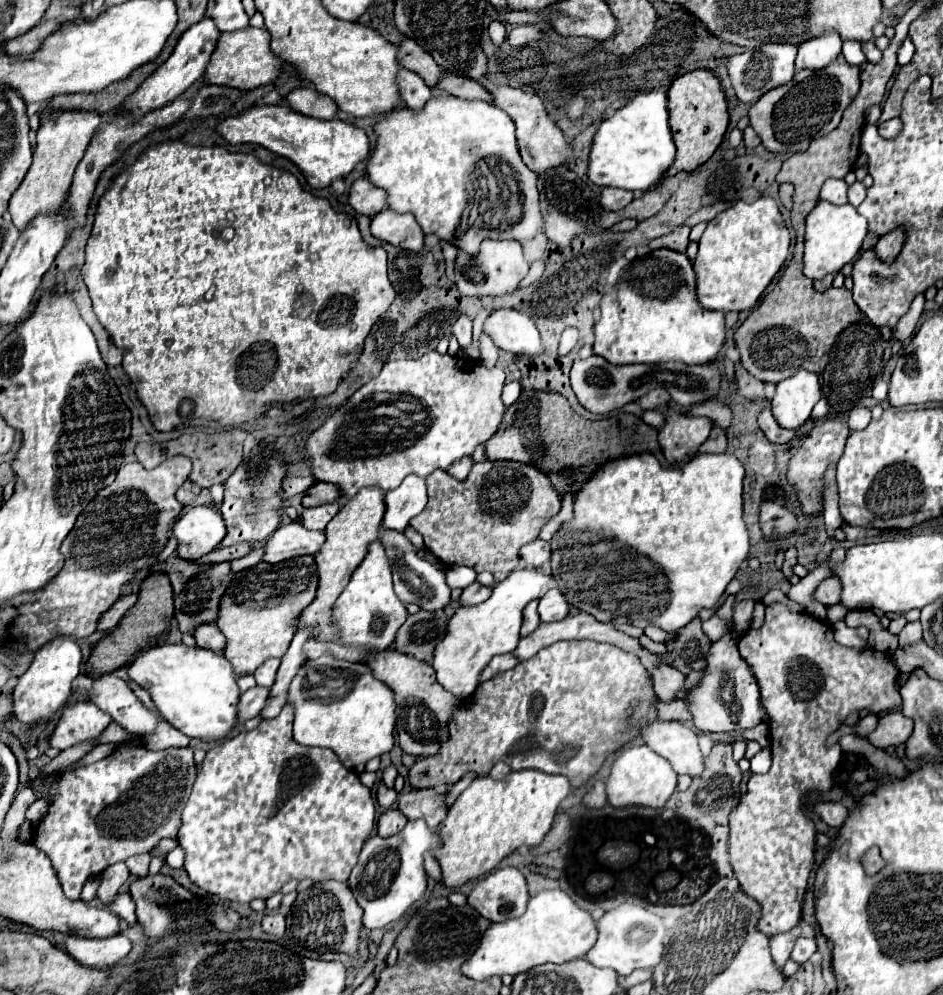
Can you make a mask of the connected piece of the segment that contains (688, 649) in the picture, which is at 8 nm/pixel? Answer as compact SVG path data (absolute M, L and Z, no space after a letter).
M693 618L681 632L669 634L667 652L661 654L661 662L677 668L683 674L705 668L705 656L711 640L701 630L701 620Z

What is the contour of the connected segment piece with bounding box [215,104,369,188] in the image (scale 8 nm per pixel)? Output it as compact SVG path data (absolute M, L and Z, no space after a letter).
M253 106L239 116L221 120L215 126L229 144L259 144L283 158L289 158L305 176L311 188L327 188L335 178L345 178L369 154L369 138L361 128L339 118L319 120L293 112L289 106Z

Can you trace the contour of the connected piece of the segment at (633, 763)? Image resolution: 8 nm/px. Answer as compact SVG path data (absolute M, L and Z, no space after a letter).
M635 744L625 748L611 766L611 774L605 780L607 786L607 802L613 808L627 808L627 806L645 806L645 808L661 808L671 798L673 790L677 788L677 774L673 772L671 764L653 752L645 744Z

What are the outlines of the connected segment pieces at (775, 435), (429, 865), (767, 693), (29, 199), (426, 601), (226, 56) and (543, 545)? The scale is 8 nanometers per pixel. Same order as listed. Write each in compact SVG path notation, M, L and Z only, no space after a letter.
M761 410L757 414L757 424L759 428L763 430L763 434L767 436L769 442L773 444L787 444L793 440L795 436L795 430L785 430L785 428L779 428L779 424L775 422L771 410Z
M432 855L424 856L424 867L427 874L435 879L437 882L441 880L441 870L439 868L438 862L433 858Z
M785 604L767 606L765 624L759 630L749 630L739 638L741 656L751 664L761 688L761 704L769 716L773 764L767 774L753 774L747 784L747 794L729 816L729 854L741 890L761 904L757 922L759 932L775 936L789 932L801 920L801 900L807 890L807 878L815 862L815 824L805 812L807 794L825 794L835 784L835 770L841 760L841 746L825 746L825 740L837 732L851 712L869 710L881 714L901 706L901 696L895 686L899 670L895 662L877 650L857 652L835 642L829 622L817 620L807 612L791 612Z
M53 112L53 116L45 116L45 120L41 120L41 128L37 130L37 146L33 150L33 164L9 200L9 214L19 230L23 230L39 212L57 210L61 206L71 188L73 172L101 124L103 118L95 112Z
M385 530L381 536L381 544L385 546L385 552L389 556L391 568L393 568L393 584L395 584L395 594L403 602L415 602L419 608L435 612L445 608L451 602L451 588L445 582L445 574L441 568L429 564L427 560L421 560L413 552L413 544L405 538L403 532L393 532Z
M251 26L243 28L241 32L221 32L221 40L213 50L213 60L209 62L209 68L205 70L203 76L205 84L251 90L273 82L277 78L277 64L281 64L281 60L271 52L269 38L271 36L265 28Z
M533 540L533 542L525 544L525 548L521 548L521 560L527 566L539 568L545 562L549 562L549 558L551 558L551 548L549 548L549 542L545 542L545 540Z

